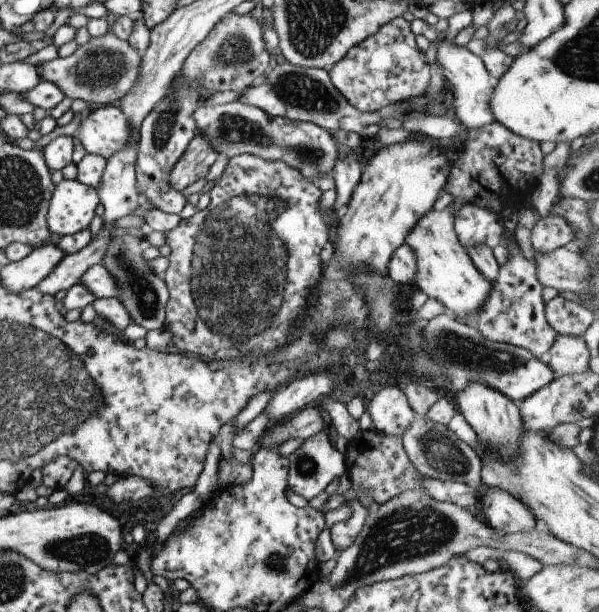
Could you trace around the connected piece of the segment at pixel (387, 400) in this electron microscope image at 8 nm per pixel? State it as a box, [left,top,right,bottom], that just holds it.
[368,386,415,436]

